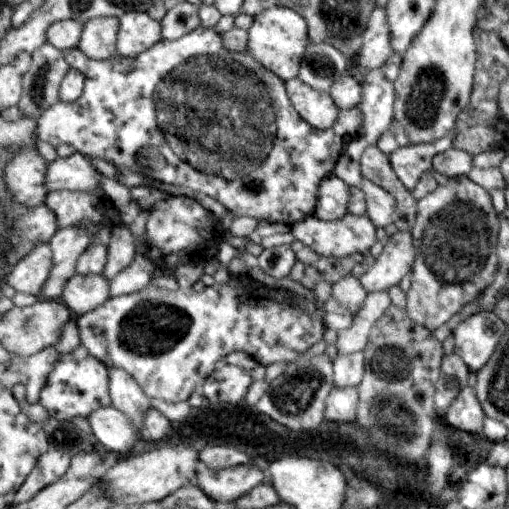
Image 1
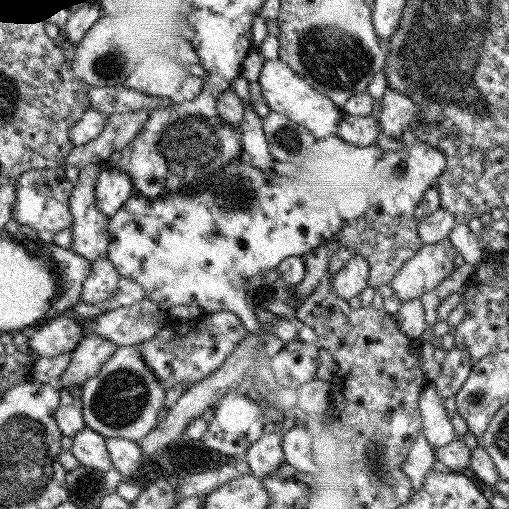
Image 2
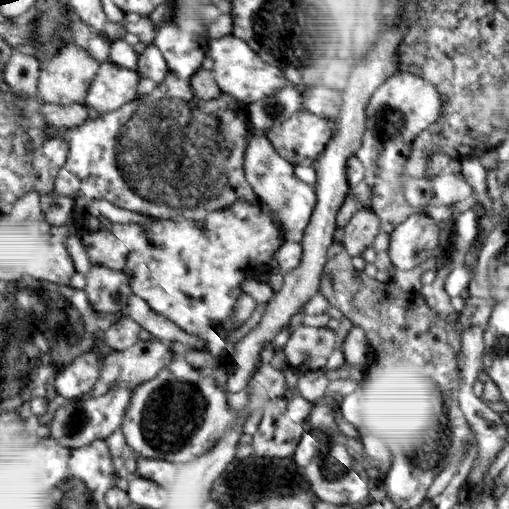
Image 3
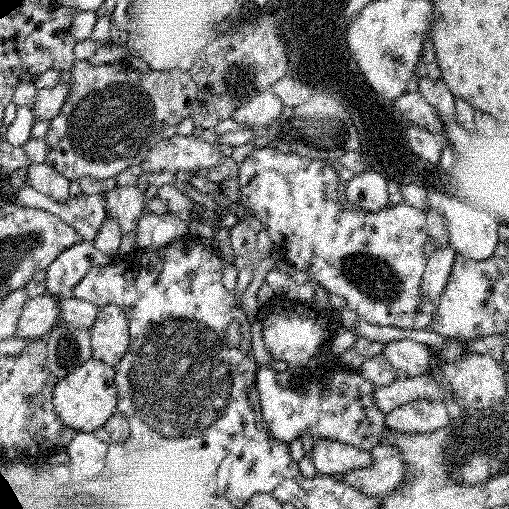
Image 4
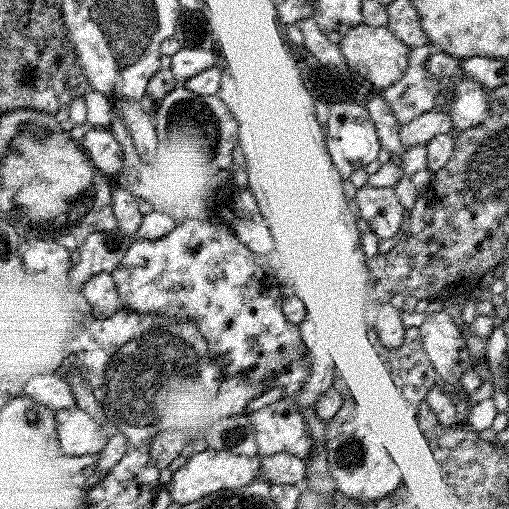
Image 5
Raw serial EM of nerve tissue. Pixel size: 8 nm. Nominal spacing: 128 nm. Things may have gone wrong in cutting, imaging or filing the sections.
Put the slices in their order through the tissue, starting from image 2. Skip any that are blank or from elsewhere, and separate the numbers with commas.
2, 5, 3, 1, 4

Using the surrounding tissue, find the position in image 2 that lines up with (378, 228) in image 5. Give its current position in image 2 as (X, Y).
(296, 348)

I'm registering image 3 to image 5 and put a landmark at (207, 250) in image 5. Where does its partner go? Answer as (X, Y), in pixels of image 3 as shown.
(196, 289)

